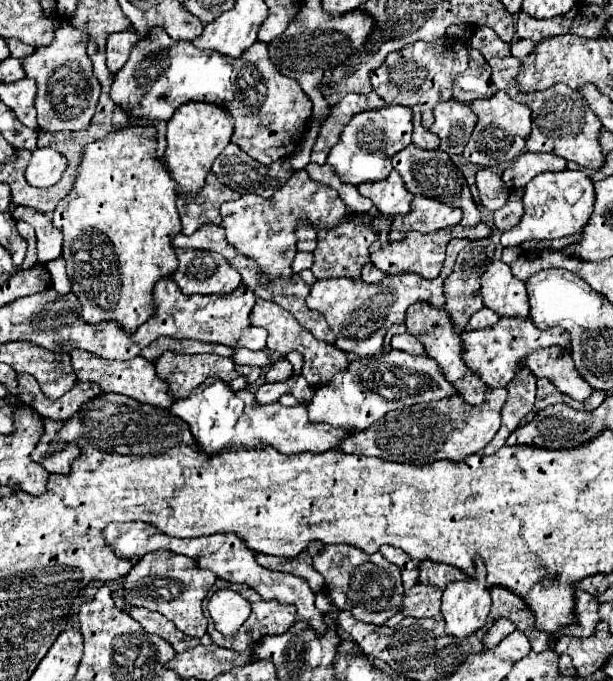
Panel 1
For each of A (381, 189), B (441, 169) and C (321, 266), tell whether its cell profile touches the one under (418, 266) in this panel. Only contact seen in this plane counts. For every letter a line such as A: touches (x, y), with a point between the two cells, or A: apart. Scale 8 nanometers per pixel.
A: touches (383, 214)
B: touches (470, 226)
C: touches (374, 240)

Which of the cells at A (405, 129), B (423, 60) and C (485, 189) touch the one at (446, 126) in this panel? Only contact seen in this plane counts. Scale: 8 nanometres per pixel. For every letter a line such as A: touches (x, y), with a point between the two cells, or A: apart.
A: apart
B: touches (433, 109)
C: apart

